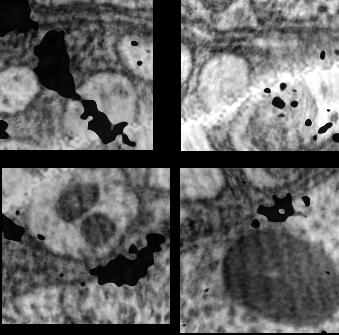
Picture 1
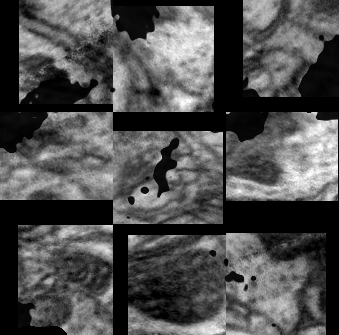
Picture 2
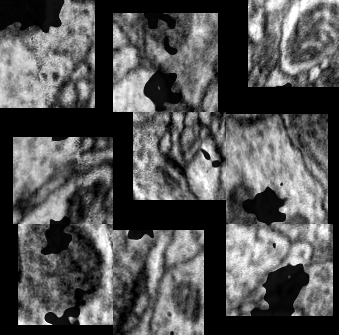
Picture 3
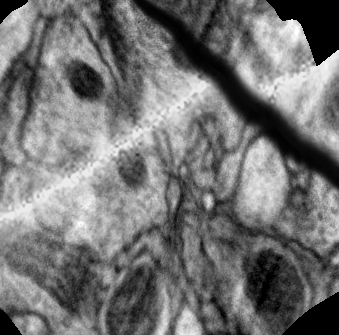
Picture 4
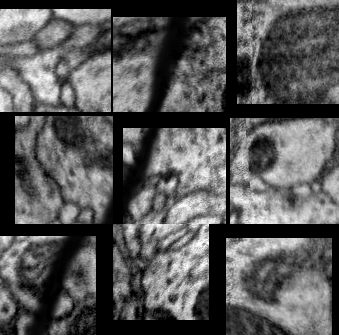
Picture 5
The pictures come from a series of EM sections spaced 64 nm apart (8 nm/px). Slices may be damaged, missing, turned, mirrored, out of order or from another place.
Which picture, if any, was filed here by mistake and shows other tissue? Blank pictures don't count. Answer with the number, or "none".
1

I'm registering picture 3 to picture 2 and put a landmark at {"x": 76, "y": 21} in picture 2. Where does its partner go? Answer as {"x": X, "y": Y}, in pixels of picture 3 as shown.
{"x": 52, "y": 157}

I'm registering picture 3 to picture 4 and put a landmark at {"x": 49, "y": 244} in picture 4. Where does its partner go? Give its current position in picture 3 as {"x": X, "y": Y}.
{"x": 321, "y": 165}

